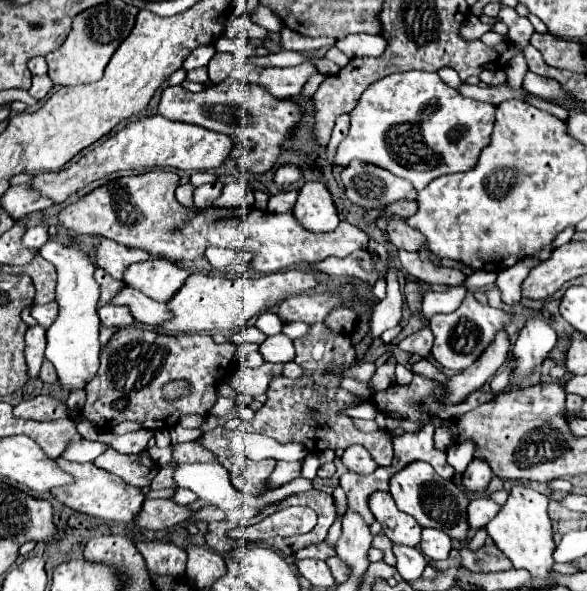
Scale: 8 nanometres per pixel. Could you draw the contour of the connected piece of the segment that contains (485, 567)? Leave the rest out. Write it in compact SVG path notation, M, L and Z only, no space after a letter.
M484 544L478 550L468 550L466 546L460 550L462 554L462 564L464 568L472 570L472 572L502 572L502 570L510 570L510 562L508 558L504 558L504 554L500 554L500 550L496 550L494 544Z

